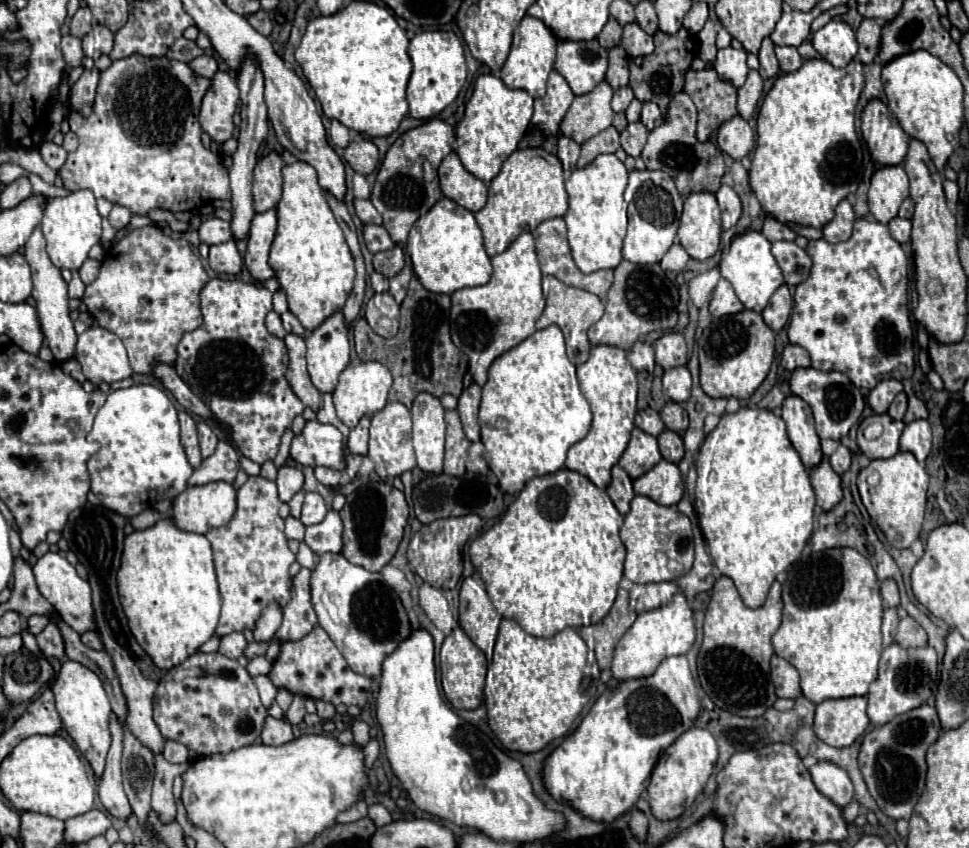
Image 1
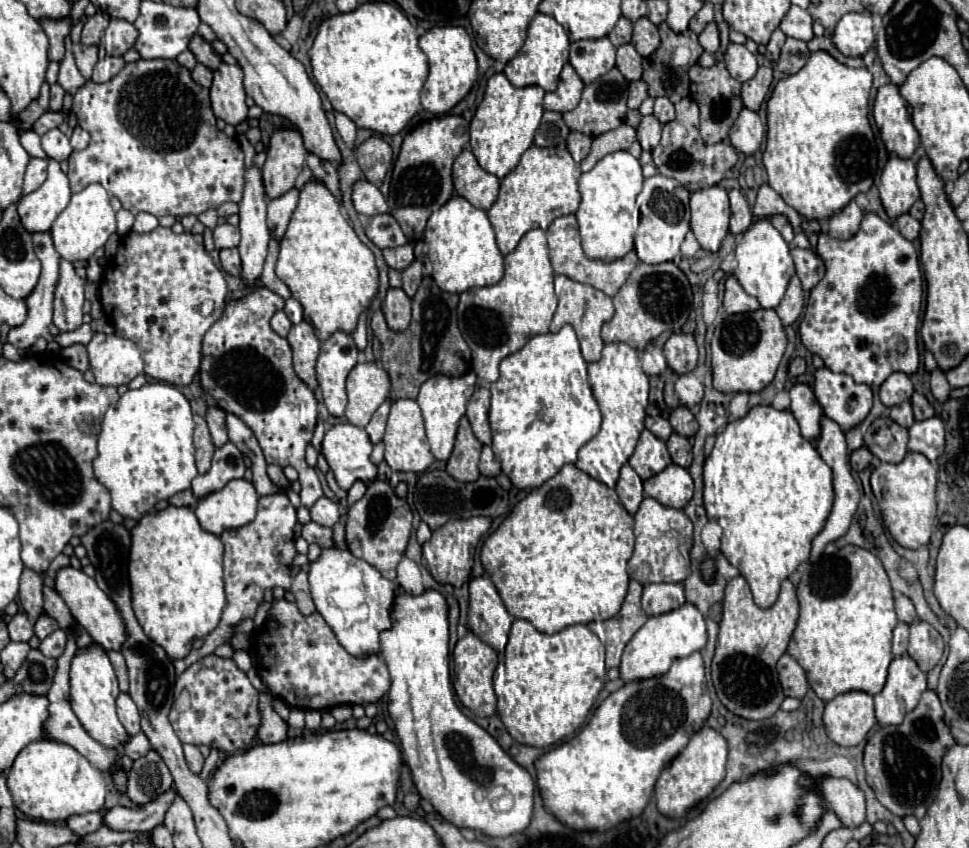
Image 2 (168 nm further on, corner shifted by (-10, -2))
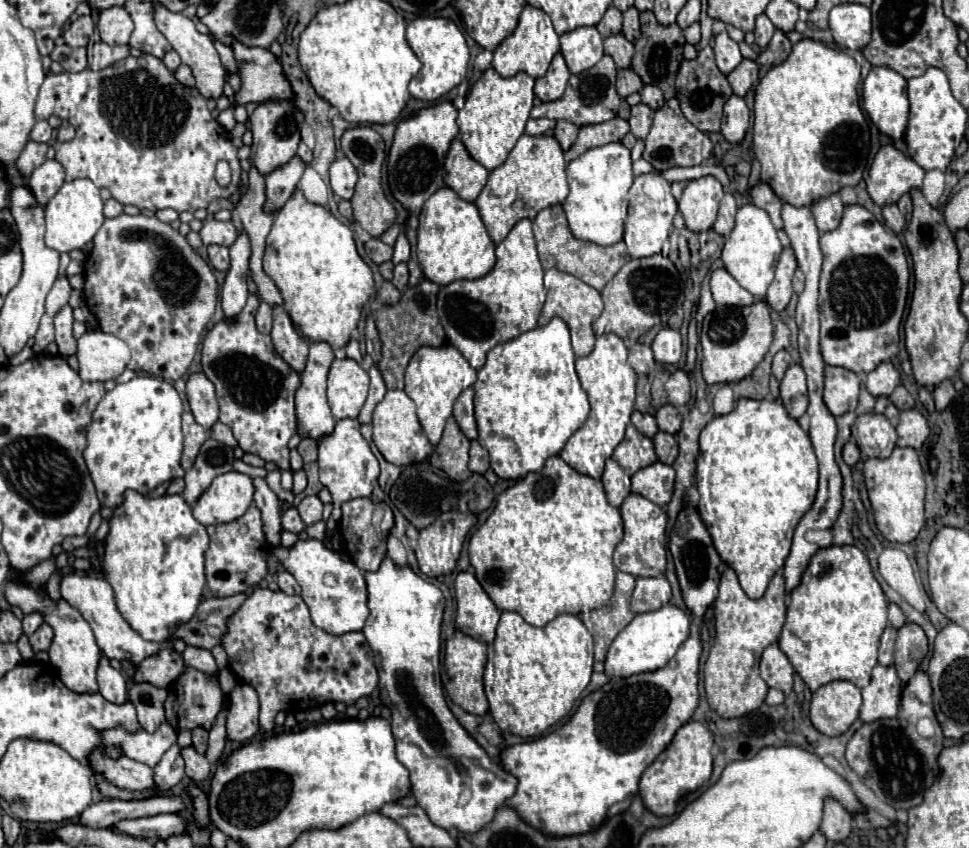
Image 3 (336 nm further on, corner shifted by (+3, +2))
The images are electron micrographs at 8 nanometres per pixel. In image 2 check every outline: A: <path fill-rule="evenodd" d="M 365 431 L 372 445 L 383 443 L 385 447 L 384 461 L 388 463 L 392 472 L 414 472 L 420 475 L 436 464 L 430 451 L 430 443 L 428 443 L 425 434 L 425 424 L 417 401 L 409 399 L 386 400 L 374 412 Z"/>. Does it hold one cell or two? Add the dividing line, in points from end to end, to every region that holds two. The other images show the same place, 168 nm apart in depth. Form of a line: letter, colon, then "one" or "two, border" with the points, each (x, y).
A: two, border (392, 400), (382, 436), (383, 442)

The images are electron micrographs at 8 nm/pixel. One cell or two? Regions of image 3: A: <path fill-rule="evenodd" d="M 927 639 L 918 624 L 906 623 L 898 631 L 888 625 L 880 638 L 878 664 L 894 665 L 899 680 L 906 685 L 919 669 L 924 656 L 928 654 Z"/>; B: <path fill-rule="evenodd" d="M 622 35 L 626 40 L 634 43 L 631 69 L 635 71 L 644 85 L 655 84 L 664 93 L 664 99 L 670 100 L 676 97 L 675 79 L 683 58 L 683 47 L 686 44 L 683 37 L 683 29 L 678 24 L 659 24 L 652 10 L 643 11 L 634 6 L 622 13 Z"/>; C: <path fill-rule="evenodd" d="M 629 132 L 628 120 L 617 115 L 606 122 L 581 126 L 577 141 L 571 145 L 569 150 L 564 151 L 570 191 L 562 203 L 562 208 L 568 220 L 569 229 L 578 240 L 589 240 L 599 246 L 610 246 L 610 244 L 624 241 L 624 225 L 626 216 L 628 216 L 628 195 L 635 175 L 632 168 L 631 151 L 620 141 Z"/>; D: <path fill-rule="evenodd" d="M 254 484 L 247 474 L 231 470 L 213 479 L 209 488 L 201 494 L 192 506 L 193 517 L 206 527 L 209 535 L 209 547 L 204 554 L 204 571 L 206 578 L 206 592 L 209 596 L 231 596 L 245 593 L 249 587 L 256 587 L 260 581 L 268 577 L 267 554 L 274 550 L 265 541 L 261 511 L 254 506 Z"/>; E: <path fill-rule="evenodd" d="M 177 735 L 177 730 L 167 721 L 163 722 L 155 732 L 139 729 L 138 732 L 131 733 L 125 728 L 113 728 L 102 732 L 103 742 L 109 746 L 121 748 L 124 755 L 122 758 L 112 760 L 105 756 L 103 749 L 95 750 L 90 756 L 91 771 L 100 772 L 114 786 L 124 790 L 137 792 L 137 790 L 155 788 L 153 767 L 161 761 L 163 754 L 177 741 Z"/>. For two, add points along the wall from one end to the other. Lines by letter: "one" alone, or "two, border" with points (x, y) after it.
A: two, border (898, 631), (894, 644), (894, 664)
B: two, border (640, 13), (640, 33), (634, 42)
C: two, border (619, 141), (590, 147), (566, 163)
D: two, border (252, 505), (235, 519), (222, 524), (209, 524), (205, 526)
E: two, border (123, 755), (138, 761), (152, 767)

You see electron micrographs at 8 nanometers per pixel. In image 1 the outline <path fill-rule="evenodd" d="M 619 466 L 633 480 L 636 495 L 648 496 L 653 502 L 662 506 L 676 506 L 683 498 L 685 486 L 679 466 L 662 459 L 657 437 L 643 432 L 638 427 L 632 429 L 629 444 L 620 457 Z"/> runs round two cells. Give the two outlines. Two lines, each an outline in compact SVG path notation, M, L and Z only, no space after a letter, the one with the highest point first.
M634 427L629 444L620 457L619 466L628 473L631 480L636 480L648 473L660 460L663 459L657 437Z
M660 460L656 466L648 470L648 473L642 474L642 476L633 480L634 493L636 495L648 496L653 502L662 506L676 506L683 498L685 491L680 472L678 465L668 462L668 460Z

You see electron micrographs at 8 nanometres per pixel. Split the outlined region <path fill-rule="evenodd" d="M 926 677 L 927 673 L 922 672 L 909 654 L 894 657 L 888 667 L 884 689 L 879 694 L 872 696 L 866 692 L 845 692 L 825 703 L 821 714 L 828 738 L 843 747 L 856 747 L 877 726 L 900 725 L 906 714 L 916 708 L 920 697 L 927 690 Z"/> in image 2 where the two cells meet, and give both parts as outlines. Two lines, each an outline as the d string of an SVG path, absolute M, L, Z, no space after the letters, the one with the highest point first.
M909 654L893 658L888 667L884 689L873 696L879 727L902 723L927 690L926 677L927 673L922 672Z
M845 692L825 703L821 714L827 736L843 747L856 747L878 726L873 696Z

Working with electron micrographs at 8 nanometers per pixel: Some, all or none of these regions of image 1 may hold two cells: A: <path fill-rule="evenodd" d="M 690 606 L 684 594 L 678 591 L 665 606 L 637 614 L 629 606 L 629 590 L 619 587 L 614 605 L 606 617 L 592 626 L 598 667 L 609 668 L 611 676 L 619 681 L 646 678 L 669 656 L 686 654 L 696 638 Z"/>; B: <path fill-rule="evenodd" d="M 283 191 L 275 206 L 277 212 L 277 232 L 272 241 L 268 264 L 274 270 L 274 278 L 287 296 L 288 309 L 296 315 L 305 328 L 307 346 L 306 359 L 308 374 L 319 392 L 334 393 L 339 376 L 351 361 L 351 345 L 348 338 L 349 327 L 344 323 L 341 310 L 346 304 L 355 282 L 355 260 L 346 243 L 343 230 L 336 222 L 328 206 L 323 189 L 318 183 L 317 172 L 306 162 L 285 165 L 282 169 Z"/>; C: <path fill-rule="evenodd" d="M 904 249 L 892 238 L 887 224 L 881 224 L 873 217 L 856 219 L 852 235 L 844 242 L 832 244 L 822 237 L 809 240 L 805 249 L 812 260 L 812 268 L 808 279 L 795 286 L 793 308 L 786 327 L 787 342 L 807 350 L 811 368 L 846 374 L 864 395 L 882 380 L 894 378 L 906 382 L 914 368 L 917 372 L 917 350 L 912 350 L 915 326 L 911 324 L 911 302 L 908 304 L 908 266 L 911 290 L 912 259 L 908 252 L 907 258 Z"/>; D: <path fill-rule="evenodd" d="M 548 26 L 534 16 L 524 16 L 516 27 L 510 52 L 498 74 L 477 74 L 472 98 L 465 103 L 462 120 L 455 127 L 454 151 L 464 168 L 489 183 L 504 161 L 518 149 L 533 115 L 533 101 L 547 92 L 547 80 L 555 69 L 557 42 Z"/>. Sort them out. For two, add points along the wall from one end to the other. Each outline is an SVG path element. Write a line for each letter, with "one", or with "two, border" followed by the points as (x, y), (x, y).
A: two, border (637, 614), (615, 644), (610, 668)
B: two, border (340, 311), (335, 311), (315, 328), (306, 332)
C: one
D: two, border (498, 74), (509, 87), (525, 89), (534, 98)

